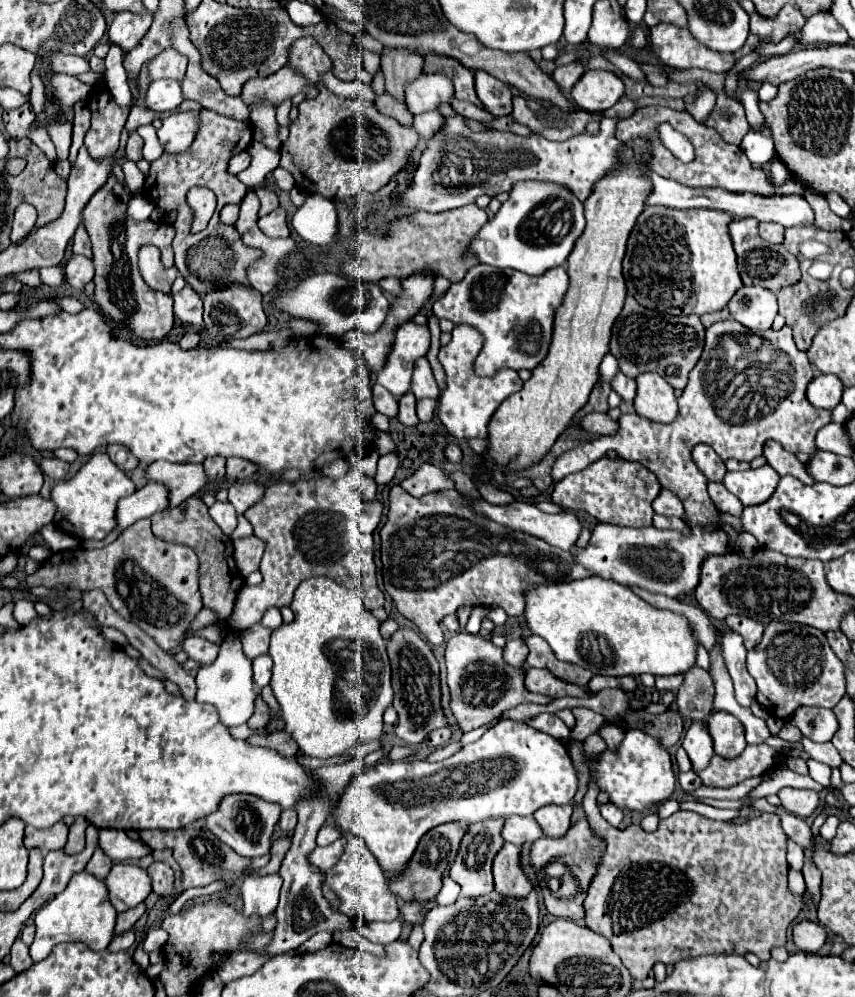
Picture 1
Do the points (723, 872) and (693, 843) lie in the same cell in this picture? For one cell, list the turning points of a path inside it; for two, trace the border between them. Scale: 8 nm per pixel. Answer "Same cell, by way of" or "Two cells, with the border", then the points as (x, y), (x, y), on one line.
Same cell, by way of (702, 841)

